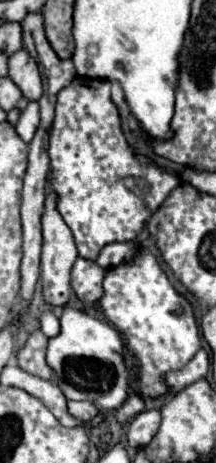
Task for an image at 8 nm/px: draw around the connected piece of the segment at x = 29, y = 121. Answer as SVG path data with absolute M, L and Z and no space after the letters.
M29 102L29 106L23 110L23 114L21 114L19 122L17 122L17 134L19 134L25 142L31 142L37 126L39 126L37 102Z

